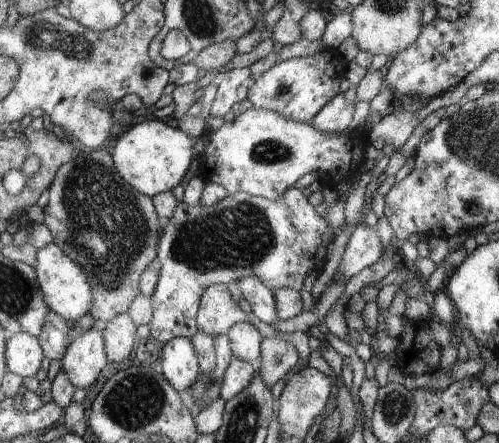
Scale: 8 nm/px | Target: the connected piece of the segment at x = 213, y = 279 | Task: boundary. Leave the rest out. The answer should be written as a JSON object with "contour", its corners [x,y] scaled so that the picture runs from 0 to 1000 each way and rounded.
{"contour":[[[589,420],[577,424],[567,447],[549,454],[525,442],[501,440],[499,436],[487,431],[467,436],[465,440],[457,438],[451,447],[447,447],[447,451],[435,456],[435,460],[417,467],[405,463],[401,456],[393,463],[381,463],[363,454],[351,467],[347,488],[327,508],[321,528],[319,562],[313,576],[315,587],[321,591],[321,616],[311,655],[303,668],[309,691],[307,718],[297,731],[303,758],[307,758],[311,767],[319,767],[323,777],[331,777],[343,765],[351,765],[355,761],[381,765],[387,756],[391,756],[399,747],[399,736],[393,731],[393,713],[399,709],[401,677],[407,673],[413,650],[419,650],[429,641],[451,639],[455,643],[455,639],[463,637],[465,630],[483,632],[491,625],[513,623],[519,625],[547,657],[561,650],[585,650],[601,657],[607,646],[607,634],[615,628],[615,623],[631,612],[639,619],[647,609],[647,596],[651,596],[653,589],[655,553],[671,540],[679,526],[681,515],[665,517],[659,506],[655,506],[655,499],[643,490],[635,476],[631,476],[629,463],[615,445],[615,433],[595,427]]]}

